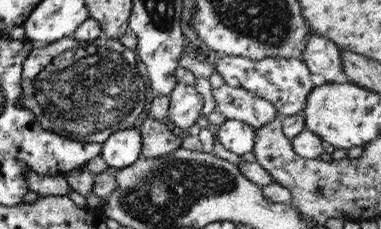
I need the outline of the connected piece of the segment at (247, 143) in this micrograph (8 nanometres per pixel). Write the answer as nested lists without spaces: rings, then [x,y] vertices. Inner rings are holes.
[[[226,119],[218,129],[218,142],[232,154],[239,157],[246,152],[251,152],[255,130],[239,120]]]

